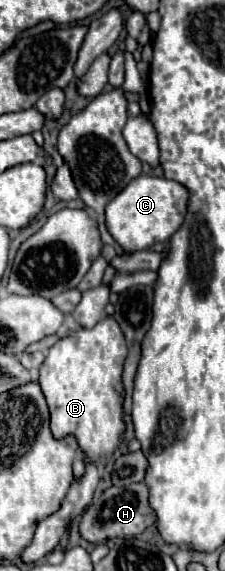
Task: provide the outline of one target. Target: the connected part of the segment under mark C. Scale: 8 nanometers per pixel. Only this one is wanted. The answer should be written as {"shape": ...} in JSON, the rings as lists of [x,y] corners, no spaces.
{"shape":[[[137,176],[119,192],[105,208],[105,226],[113,240],[125,252],[139,252],[151,248],[157,242],[167,242],[171,234],[181,226],[187,212],[187,188],[179,182],[157,178],[157,176]]]}

